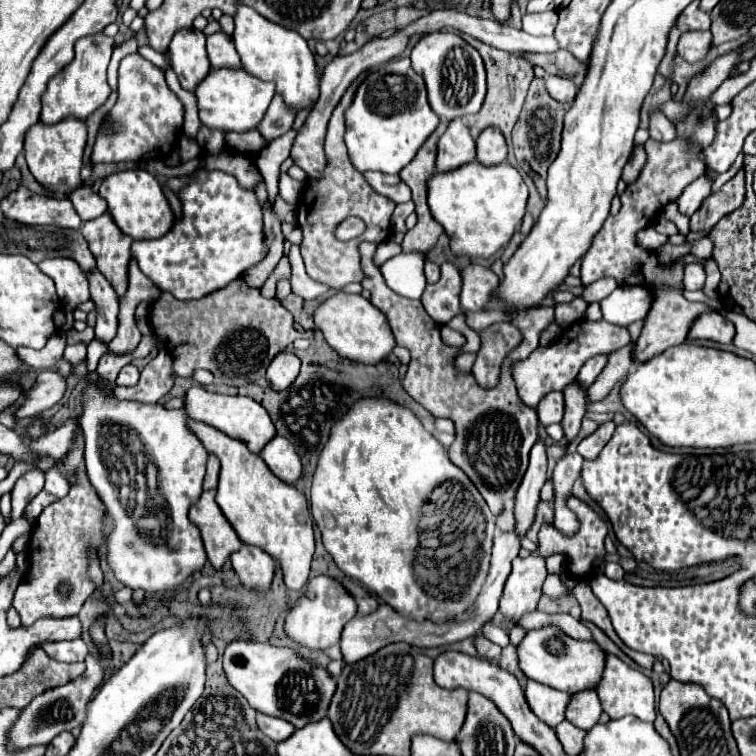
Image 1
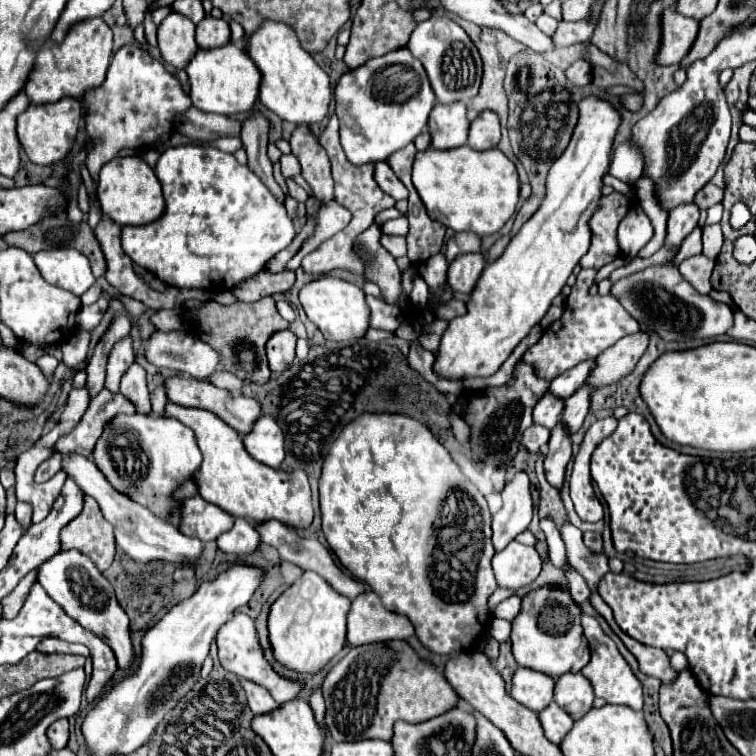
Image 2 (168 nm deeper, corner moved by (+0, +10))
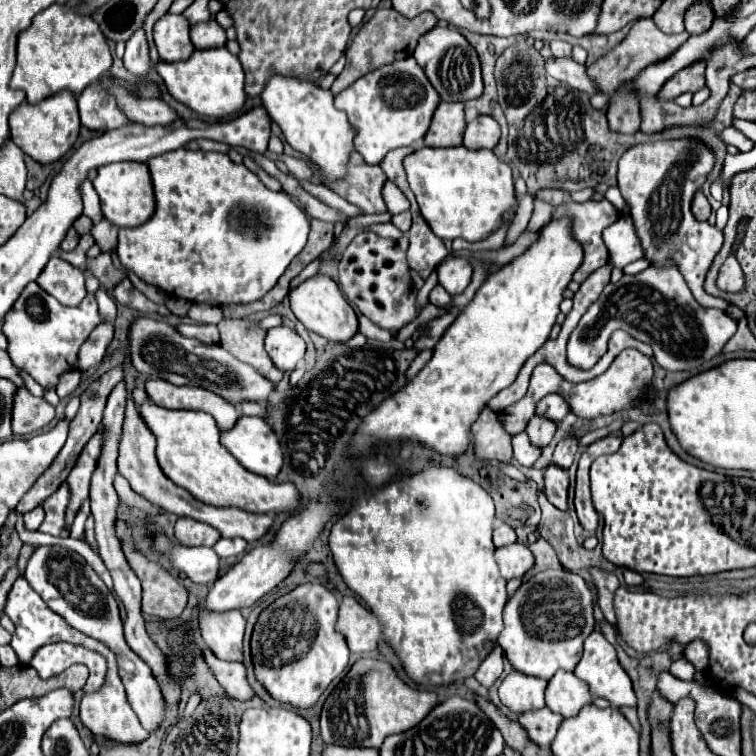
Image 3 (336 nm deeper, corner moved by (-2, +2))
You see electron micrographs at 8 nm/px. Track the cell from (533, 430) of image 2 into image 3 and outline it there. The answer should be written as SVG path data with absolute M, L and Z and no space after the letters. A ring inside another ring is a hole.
M526 433L514 435L512 437L512 447L514 447L514 459L524 467L532 467L538 461L540 453L542 453L540 447L532 445L532 441Z

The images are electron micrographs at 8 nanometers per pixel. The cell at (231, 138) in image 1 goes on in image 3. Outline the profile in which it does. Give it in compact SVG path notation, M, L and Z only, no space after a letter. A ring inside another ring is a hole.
M116 87L112 91L118 99L118 105L128 113L128 119L142 123L142 125L172 125L180 115L162 99L152 99L152 101L140 101L134 99L128 91L122 87Z

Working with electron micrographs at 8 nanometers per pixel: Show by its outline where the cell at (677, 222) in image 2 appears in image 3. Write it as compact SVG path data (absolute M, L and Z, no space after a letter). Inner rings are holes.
M650 265L646 271L638 275L624 275L618 283L610 283L600 293L598 301L590 305L590 309L580 319L578 327L572 331L572 337L568 339L568 361L580 369L590 369L600 355L604 355L608 337L614 329L624 329L632 337L652 345L654 359L658 365L662 365L668 371L682 371L682 369L694 369L702 365L704 361L712 359L722 351L726 341L736 333L736 321L722 309L706 309L702 307L690 293L684 277L680 275L676 265Z

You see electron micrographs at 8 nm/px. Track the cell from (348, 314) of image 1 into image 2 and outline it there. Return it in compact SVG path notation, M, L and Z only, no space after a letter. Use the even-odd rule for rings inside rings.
M322 275L310 283L306 283L298 293L300 305L306 317L322 331L322 335L330 341L350 341L360 339L368 331L370 309L364 301L364 291L348 281L342 281L332 275Z

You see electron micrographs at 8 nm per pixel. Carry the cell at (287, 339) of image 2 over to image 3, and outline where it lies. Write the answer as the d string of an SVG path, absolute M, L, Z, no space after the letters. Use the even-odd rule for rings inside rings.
M284 325L268 329L266 353L272 359L274 367L280 369L282 373L294 371L300 365L304 351L306 351L306 343L294 329Z

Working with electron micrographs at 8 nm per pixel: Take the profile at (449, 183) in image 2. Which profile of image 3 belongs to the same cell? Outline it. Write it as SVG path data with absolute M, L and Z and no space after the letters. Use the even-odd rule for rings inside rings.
M420 147L414 155L404 159L404 167L410 189L420 205L420 213L440 239L486 239L504 225L504 215L512 215L518 207L510 167L488 149Z

